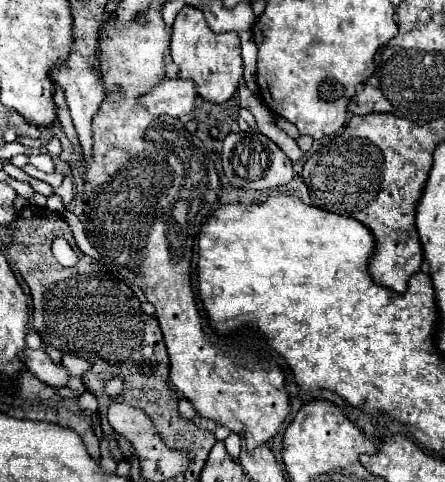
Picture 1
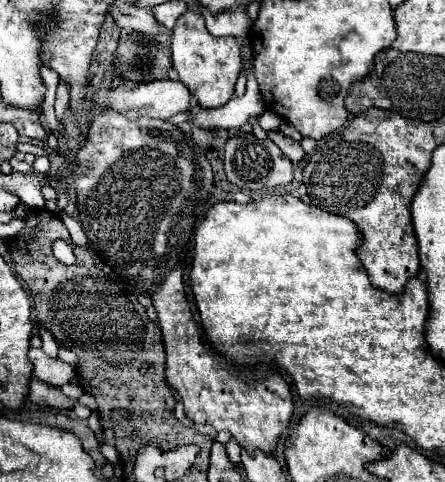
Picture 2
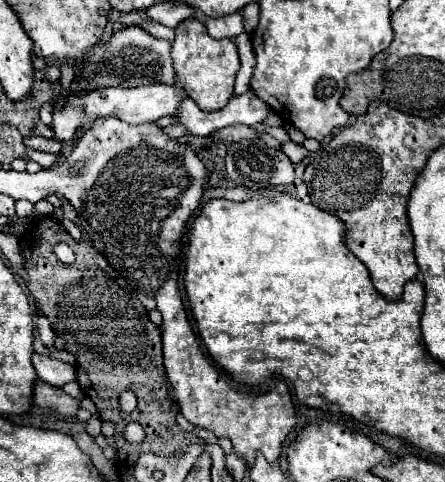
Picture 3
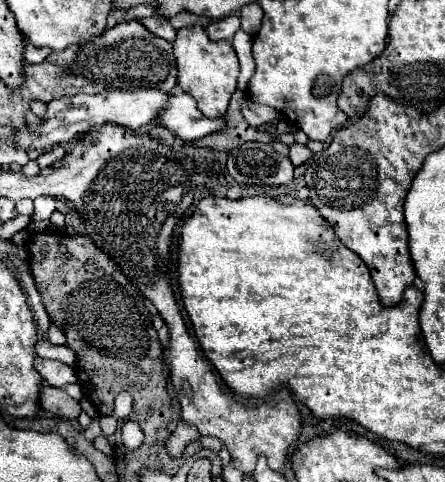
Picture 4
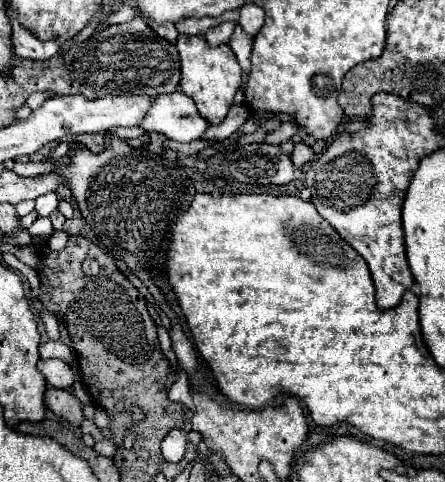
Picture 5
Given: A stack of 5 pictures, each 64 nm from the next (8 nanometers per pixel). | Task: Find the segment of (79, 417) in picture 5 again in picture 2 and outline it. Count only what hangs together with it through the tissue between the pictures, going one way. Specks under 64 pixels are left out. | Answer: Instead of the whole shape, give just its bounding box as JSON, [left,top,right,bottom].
[28,376,76,410]

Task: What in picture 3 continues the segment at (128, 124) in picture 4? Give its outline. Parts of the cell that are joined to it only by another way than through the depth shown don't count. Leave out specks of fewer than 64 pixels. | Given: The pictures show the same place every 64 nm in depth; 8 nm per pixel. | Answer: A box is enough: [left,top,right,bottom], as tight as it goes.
[52,84,184,140]

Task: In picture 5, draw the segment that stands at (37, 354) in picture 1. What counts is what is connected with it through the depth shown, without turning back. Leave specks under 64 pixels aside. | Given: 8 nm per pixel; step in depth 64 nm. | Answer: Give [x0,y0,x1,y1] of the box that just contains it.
[38,360,74,390]

